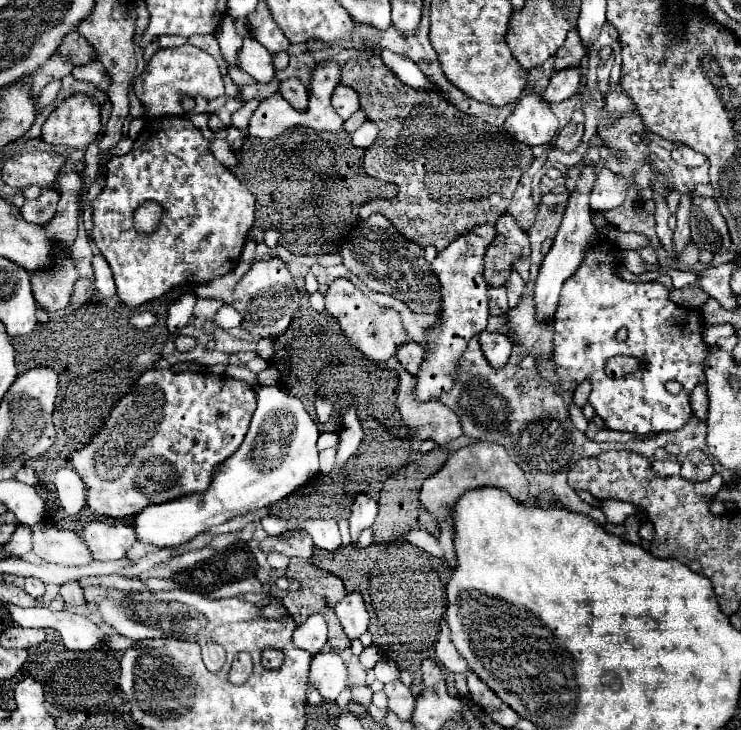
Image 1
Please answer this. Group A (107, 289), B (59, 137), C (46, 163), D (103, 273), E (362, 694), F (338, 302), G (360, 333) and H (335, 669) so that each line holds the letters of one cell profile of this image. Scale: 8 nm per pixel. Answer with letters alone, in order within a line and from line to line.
A D
B
C
E
F G
H

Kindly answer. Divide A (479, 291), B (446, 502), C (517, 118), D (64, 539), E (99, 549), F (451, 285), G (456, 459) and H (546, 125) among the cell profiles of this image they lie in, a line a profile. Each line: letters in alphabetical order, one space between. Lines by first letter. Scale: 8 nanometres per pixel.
A F
B G
C H
D
E

